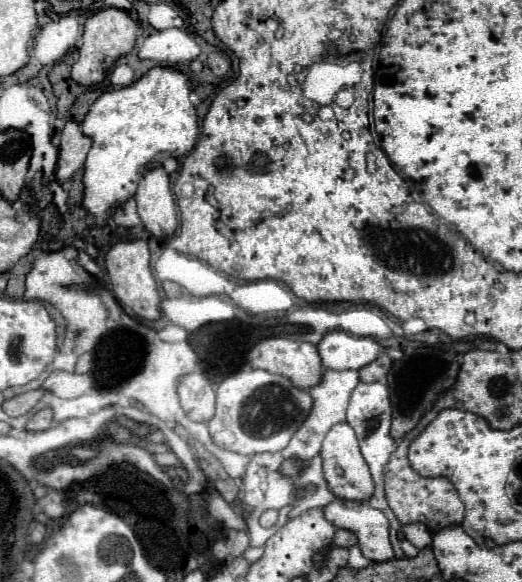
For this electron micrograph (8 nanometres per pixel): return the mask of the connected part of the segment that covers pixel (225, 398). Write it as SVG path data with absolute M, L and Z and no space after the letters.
M241 369L219 385L217 413L207 427L219 447L241 455L281 451L289 445L293 433L305 423L311 407L313 399L309 393L301 387L295 387L287 377L261 369Z

